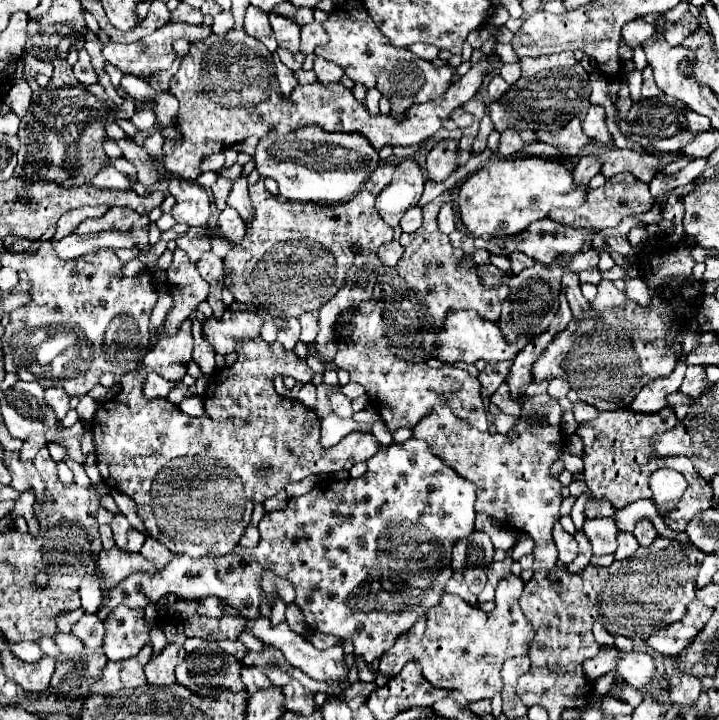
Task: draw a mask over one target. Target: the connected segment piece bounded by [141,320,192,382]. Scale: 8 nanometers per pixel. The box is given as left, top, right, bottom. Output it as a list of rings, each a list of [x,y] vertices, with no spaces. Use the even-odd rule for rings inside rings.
[[[186,320],[182,324],[182,328],[178,330],[174,340],[158,340],[155,342],[151,350],[144,357],[144,367],[141,372],[143,376],[146,376],[150,372],[156,372],[156,374],[160,374],[166,380],[176,382],[176,380],[180,380],[186,374],[186,366],[192,360],[192,332],[190,332],[190,326],[192,326],[190,320]]]

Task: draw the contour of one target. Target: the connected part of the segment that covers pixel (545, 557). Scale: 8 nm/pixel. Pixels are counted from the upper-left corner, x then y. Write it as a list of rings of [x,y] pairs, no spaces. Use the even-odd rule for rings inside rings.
[[[544,394],[520,398],[522,416],[508,434],[488,434],[474,430],[466,420],[454,416],[446,404],[432,408],[414,428],[414,438],[428,444],[430,452],[446,466],[458,472],[468,482],[476,484],[478,500],[476,512],[494,520],[508,522],[508,526],[522,528],[534,540],[532,572],[550,572],[556,568],[558,550],[552,542],[552,526],[560,518],[562,484],[550,476],[550,464],[556,460],[564,438],[560,434],[562,408],[558,402]]]

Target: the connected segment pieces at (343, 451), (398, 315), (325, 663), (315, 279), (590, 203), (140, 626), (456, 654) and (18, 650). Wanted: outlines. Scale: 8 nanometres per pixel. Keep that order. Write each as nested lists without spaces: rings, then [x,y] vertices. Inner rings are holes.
[[[262,338],[258,340],[250,340],[246,344],[240,344],[236,348],[238,352],[238,360],[236,364],[216,370],[206,386],[206,414],[208,417],[192,417],[184,412],[180,412],[180,408],[176,408],[176,404],[168,402],[166,398],[154,398],[148,400],[142,394],[142,376],[134,376],[134,374],[124,374],[122,376],[122,392],[116,394],[114,398],[110,398],[108,402],[100,404],[94,418],[92,418],[92,434],[94,434],[94,444],[96,444],[96,464],[98,470],[104,478],[104,484],[110,488],[116,488],[124,494],[128,494],[134,502],[136,502],[136,510],[140,520],[146,526],[146,532],[156,538],[158,542],[162,542],[170,552],[174,554],[186,554],[190,558],[202,558],[202,556],[224,556],[230,554],[236,546],[240,536],[244,534],[242,530],[250,524],[250,516],[252,516],[252,508],[258,502],[268,500],[270,496],[274,496],[278,490],[282,490],[288,482],[294,480],[302,480],[310,474],[330,474],[330,472],[340,472],[340,470],[350,470],[356,462],[362,462],[373,456],[378,450],[378,440],[370,433],[363,433],[359,431],[350,432],[348,436],[342,438],[342,442],[338,442],[332,448],[322,448],[318,442],[318,435],[320,435],[320,420],[316,416],[316,412],[304,404],[300,404],[298,400],[290,400],[290,398],[282,398],[274,392],[272,386],[272,378],[276,375],[287,375],[295,378],[297,382],[302,384],[312,380],[314,371],[307,365],[306,358],[299,358],[294,352],[286,352],[280,348],[280,344],[266,344]]]
[[[452,188],[422,208],[424,220],[416,232],[404,232],[400,236],[404,254],[396,266],[386,268],[378,274],[372,296],[356,308],[350,308],[338,316],[334,324],[336,342],[352,342],[354,348],[360,350],[362,336],[372,338],[372,344],[376,344],[376,336],[416,336],[426,330],[438,332],[446,316],[458,310],[476,310],[484,320],[497,323],[501,316],[502,302],[508,296],[508,286],[504,282],[498,286],[486,286],[472,266],[458,266],[448,236],[438,232],[436,226],[436,216],[444,202],[452,202]],[[352,326],[362,326],[364,332],[360,336],[352,336]]]
[[[254,618],[254,620],[246,620],[246,632],[260,638],[264,644],[272,644],[274,648],[278,648],[284,658],[288,660],[288,664],[292,664],[294,668],[300,668],[306,676],[314,678],[314,680],[326,680],[326,682],[338,682],[338,680],[344,680],[348,676],[348,670],[346,670],[346,664],[344,664],[344,652],[342,648],[328,648],[328,650],[318,650],[312,646],[312,642],[308,642],[304,636],[292,632],[288,628],[286,622],[280,622],[280,624],[272,624],[270,618]]]
[[[380,166],[374,170],[374,176],[366,180],[362,192],[348,200],[346,204],[298,204],[294,200],[278,202],[266,188],[264,180],[258,180],[250,186],[250,200],[256,210],[252,224],[246,226],[244,240],[232,248],[232,252],[224,258],[224,282],[238,302],[254,304],[268,312],[274,318],[292,318],[304,312],[318,310],[326,300],[334,298],[336,292],[346,284],[346,274],[354,266],[354,248],[364,254],[376,254],[378,248],[392,240],[392,228],[380,218],[374,200],[376,196],[390,184],[394,166]]]
[[[618,174],[618,176],[606,178],[604,186],[588,190],[588,200],[582,208],[554,208],[554,212],[550,212],[550,218],[556,222],[564,222],[566,226],[572,226],[572,228],[604,230],[604,228],[618,226],[626,216],[646,214],[652,208],[652,204],[654,204],[654,198],[648,190],[648,184],[640,182],[632,174]]]
[[[118,606],[104,620],[104,642],[102,652],[108,660],[122,660],[134,656],[150,638],[148,628],[144,624],[144,610]]]
[[[506,576],[496,588],[496,608],[492,612],[482,612],[476,606],[466,604],[460,596],[444,594],[440,604],[428,610],[408,632],[396,638],[394,646],[379,659],[379,672],[385,676],[397,675],[406,662],[420,662],[422,674],[436,688],[466,692],[466,684],[474,684],[470,674],[488,674],[490,690],[502,692],[502,662],[510,656],[528,656],[530,642],[536,638],[536,630],[530,626],[520,610],[518,598],[522,594],[524,582],[520,576]],[[474,662],[492,662],[486,672],[474,672]]]
[[[18,642],[18,644],[8,644],[12,654],[24,662],[38,662],[44,652],[38,648],[36,642]]]

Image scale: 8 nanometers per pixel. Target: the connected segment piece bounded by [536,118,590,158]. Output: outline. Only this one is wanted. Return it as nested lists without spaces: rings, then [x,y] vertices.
[[[572,118],[564,128],[554,130],[554,132],[546,132],[546,130],[538,130],[536,138],[540,142],[546,142],[550,146],[554,146],[558,152],[562,152],[562,156],[576,156],[580,152],[582,146],[586,146],[590,140],[586,138],[586,134],[582,132],[580,120]]]

